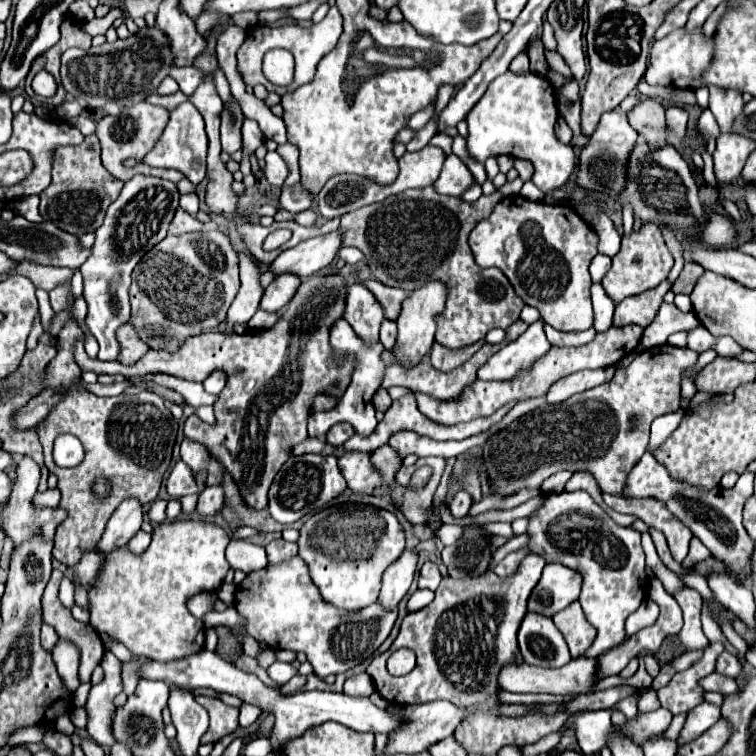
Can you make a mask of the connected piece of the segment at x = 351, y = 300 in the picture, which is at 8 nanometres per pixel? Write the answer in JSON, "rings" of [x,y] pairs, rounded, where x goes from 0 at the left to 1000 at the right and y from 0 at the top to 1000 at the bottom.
{"rings":[[[466,376],[460,378],[458,407],[452,421],[460,423],[460,429],[468,434],[471,444],[476,444],[481,455],[495,455],[500,450],[508,410],[495,394],[495,389],[487,389],[479,376]]]}

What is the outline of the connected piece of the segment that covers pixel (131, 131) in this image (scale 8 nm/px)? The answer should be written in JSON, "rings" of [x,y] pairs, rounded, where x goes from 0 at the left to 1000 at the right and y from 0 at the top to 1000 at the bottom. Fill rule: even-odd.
{"rings":[[[185,135],[185,138],[175,140],[175,143],[164,143],[159,148],[159,153],[138,153],[130,161],[127,180],[132,183],[132,190],[135,190],[135,217],[140,220],[140,225],[146,230],[151,230],[161,241],[175,238],[180,230],[212,233],[212,235],[225,238],[225,241],[238,241],[243,235],[243,230],[238,230],[235,225],[228,225],[228,222],[201,222],[201,220],[196,220],[196,217],[188,214],[190,206],[206,193],[206,188],[209,188],[212,177],[217,175],[222,159],[222,146],[212,143],[212,140],[193,138],[193,135]],[[169,209],[177,209],[180,212],[180,220],[177,222],[167,222],[164,220],[164,212],[169,212]]]}

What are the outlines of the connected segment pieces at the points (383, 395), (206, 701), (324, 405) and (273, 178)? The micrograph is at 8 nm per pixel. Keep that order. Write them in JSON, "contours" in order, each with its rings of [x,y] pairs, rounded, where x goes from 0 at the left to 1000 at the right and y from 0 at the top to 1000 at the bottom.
{"contours":[[[[503,513],[503,516],[495,521],[495,537],[497,537],[497,542],[505,542],[505,545],[511,545],[516,534],[519,534],[519,529],[516,529],[513,519],[511,519],[508,513]]],[[[259,921],[259,929],[267,931],[278,944],[278,963],[267,974],[267,984],[283,984],[291,976],[307,971],[317,960],[315,958],[315,942],[317,942],[315,937],[299,934],[288,923],[278,923],[278,921]]],[[[418,521],[418,529],[413,529],[413,545],[439,542],[444,534],[447,534],[444,524],[437,524],[437,521]]],[[[353,201],[352,212],[354,217],[349,220],[349,235],[357,246],[373,246],[373,241],[381,233],[381,217],[373,212],[373,206],[368,201]]]]}

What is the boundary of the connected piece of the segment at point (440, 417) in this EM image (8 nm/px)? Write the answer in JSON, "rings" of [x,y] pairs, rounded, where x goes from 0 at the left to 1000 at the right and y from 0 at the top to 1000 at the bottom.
{"rings":[[[810,431],[807,437],[796,439],[796,442],[788,442],[788,447],[772,458],[765,458],[765,460],[735,460],[730,458],[728,466],[714,474],[706,487],[693,495],[690,500],[680,500],[675,505],[630,505],[627,511],[619,511],[614,516],[614,521],[608,524],[608,529],[595,529],[595,532],[582,532],[582,529],[574,529],[569,524],[561,524],[561,521],[550,521],[550,529],[553,529],[553,542],[571,558],[582,558],[585,563],[601,563],[601,561],[608,561],[608,558],[622,558],[627,553],[638,553],[638,550],[648,550],[653,548],[656,542],[661,542],[661,537],[669,537],[672,532],[690,532],[690,529],[701,529],[701,526],[714,526],[725,519],[725,513],[751,497],[751,495],[759,495],[765,489],[788,489],[788,487],[802,487],[802,484],[812,484],[817,476],[823,476],[828,468],[833,468],[844,452],[847,452],[847,444],[849,444],[849,434],[847,431],[823,431],[823,434],[815,434]]]}

